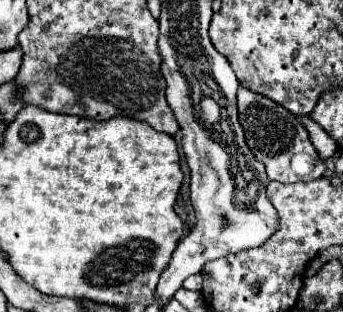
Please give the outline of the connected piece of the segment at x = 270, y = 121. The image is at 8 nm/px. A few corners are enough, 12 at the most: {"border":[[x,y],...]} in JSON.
{"border":[[239,87],[239,123],[271,181],[323,177],[297,115]]}

